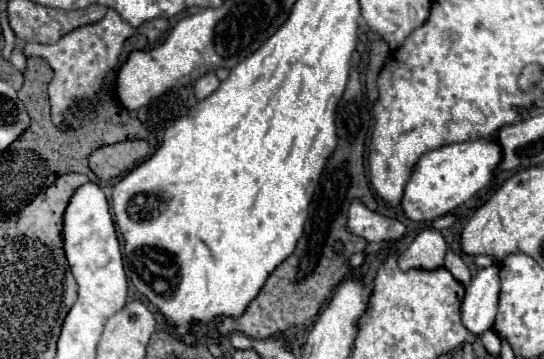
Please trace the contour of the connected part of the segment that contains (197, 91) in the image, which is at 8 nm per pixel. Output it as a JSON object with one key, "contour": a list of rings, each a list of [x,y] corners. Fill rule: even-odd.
{"contour":[[[206,73],[204,77],[200,77],[194,85],[194,95],[196,99],[206,99],[212,91],[216,91],[220,85],[220,79],[216,77],[216,73]]]}

